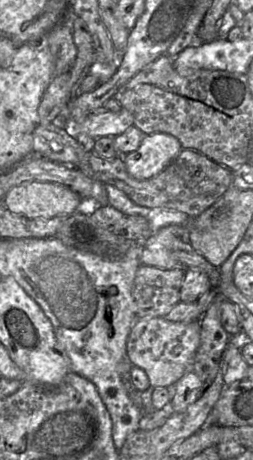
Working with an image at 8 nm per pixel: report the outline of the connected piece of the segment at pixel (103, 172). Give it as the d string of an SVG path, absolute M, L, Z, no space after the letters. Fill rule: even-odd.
M182 148L163 171L145 180L135 179L127 172L123 157L103 158L93 150L88 151L76 167L88 177L122 190L137 205L175 209L184 212L190 218L200 215L213 205L231 186L232 181L231 169L216 163L198 151L185 148Z

